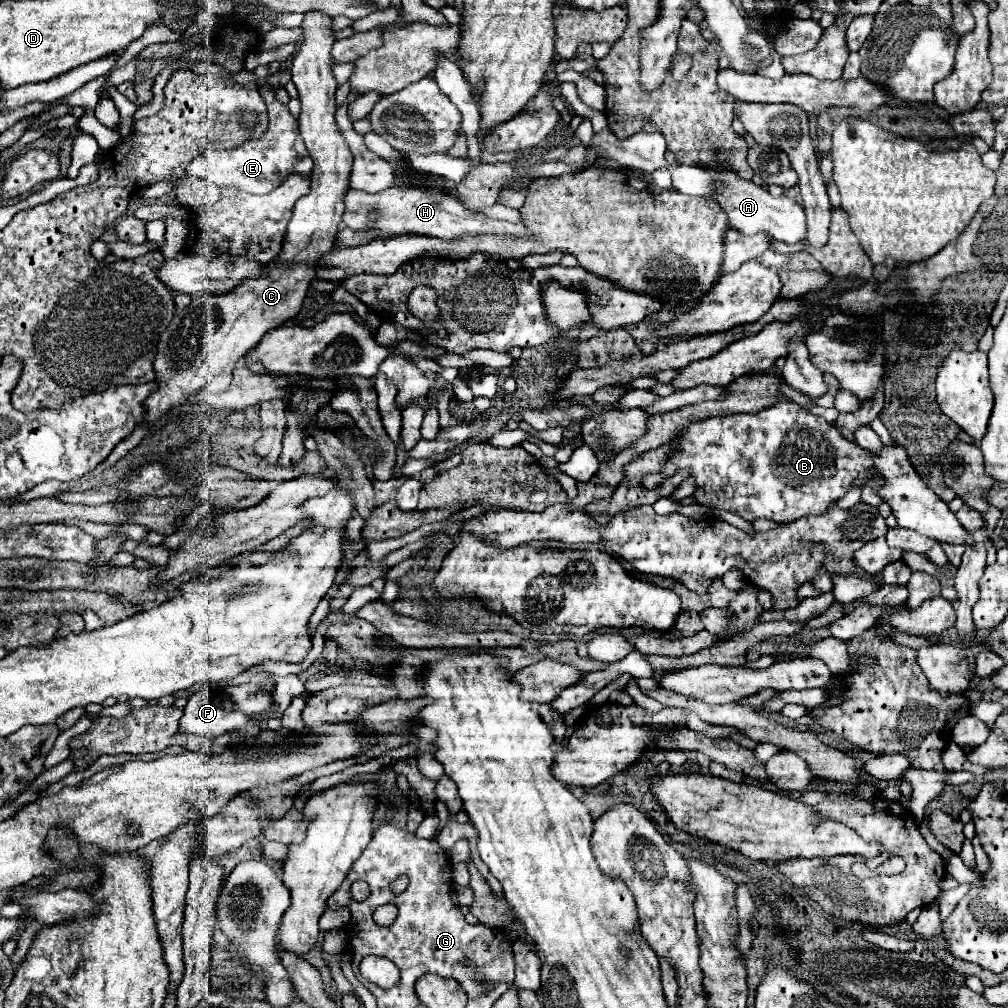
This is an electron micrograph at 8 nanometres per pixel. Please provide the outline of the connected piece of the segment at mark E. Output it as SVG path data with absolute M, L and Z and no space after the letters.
M270 84L258 86L258 90L268 106L270 116L270 126L264 136L260 140L248 140L234 150L206 150L186 166L188 176L206 178L220 188L238 188L248 194L268 194L282 184L282 178L290 174L310 176L312 158L298 132L298 120L290 114L286 104L280 104L274 98L274 90Z

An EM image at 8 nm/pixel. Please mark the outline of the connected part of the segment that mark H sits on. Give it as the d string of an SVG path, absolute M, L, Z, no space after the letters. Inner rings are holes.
M388 188L378 194L366 194L360 190L352 190L346 194L346 212L342 222L356 232L378 232L384 236L394 234L426 234L444 240L460 238L464 234L508 234L508 236L526 236L526 228L522 224L512 224L506 220L494 220L480 212L466 210L458 200L450 194L430 192L426 188ZM376 212L378 218L374 224L368 224L368 214Z

